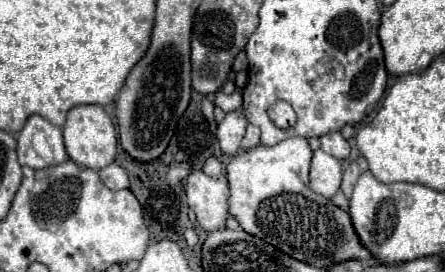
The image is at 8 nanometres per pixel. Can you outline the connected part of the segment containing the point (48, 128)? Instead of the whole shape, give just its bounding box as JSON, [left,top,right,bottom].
[16,116,68,168]

